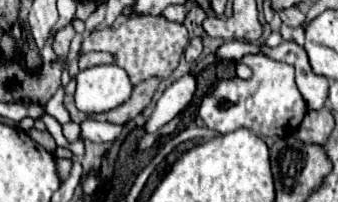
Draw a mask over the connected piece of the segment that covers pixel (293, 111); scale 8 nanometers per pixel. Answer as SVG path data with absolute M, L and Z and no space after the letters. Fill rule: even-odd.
M247 55L241 59L241 63L249 65L255 73L255 93L253 93L253 117L251 123L245 123L249 129L253 129L257 135L289 135L297 131L297 125L301 125L307 105L301 97L297 85L295 85L295 71L291 65L273 61L265 55ZM289 125L289 129L287 129Z

